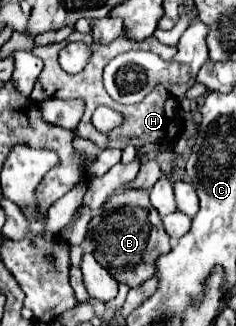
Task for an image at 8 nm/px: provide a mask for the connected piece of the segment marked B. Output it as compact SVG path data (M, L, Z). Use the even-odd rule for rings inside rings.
M120 189L116 191L102 209L90 221L90 239L94 239L94 257L110 271L118 283L138 287L156 273L156 259L170 251L168 235L162 227L160 215L148 201L146 191Z

